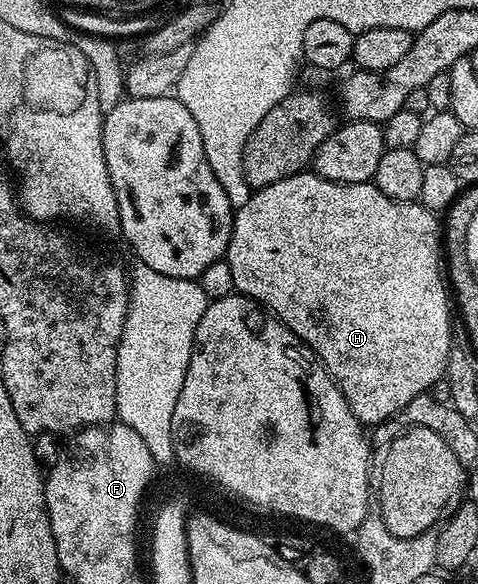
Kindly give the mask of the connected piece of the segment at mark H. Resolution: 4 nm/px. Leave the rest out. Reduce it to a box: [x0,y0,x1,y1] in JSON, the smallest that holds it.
[224,170,452,426]

